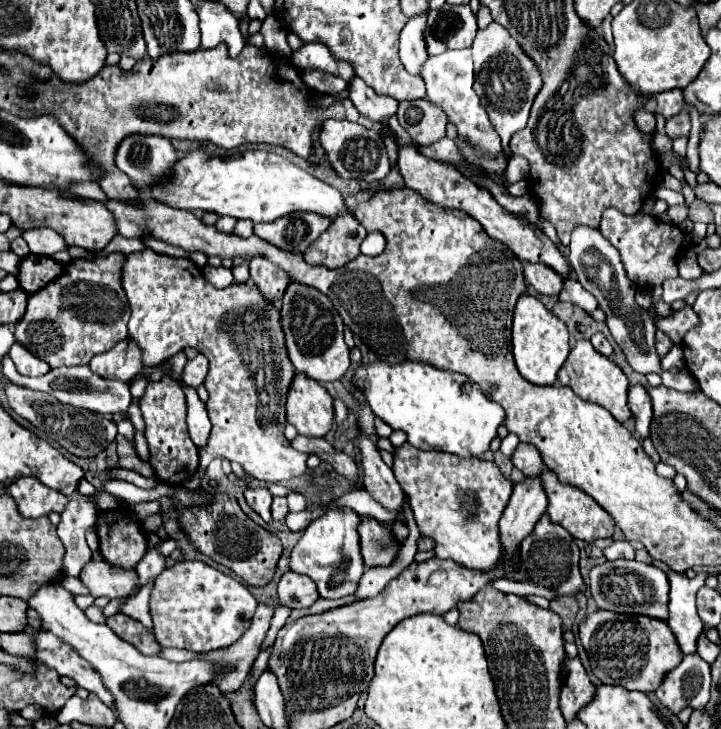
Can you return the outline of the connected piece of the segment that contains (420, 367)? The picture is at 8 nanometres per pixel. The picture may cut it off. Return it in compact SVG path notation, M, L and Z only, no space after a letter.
M370 362L354 374L354 386L364 392L372 412L392 430L408 434L408 442L420 450L442 450L458 456L480 456L504 422L504 410L468 376L440 370L424 362Z

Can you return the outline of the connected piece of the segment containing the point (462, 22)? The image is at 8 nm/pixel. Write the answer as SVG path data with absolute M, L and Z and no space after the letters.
M444 4L440 10L430 10L424 42L430 56L442 54L452 48L468 48L478 32L476 18L470 6L450 6Z

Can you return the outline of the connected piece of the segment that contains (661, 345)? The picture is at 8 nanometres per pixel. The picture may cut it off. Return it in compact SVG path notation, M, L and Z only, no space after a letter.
M656 332L656 350L658 350L658 354L660 356L664 356L664 354L668 354L670 350L672 350L672 340L668 340L668 336L664 336L664 332Z

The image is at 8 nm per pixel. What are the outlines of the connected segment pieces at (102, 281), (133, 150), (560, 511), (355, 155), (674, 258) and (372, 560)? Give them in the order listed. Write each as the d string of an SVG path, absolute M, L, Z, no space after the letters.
M114 252L108 256L100 256L100 260L76 260L68 264L68 298L28 298L26 314L16 324L16 342L28 348L34 356L48 362L52 368L60 366L78 366L88 364L92 356L110 350L116 342L128 338L128 318L130 304L126 292L122 288L122 266L126 256L122 252Z
M130 134L116 148L116 166L124 174L130 176L132 184L138 184L138 182L148 184L148 180L156 180L156 178L152 178L152 174L164 176L164 172L168 172L168 164L172 164L172 160L176 160L176 150L170 144L170 140L162 138L162 136Z
M544 470L540 474L540 478L542 478L544 490L548 494L548 502L550 502L548 504L548 514L550 514L552 522L564 526L574 538L584 540L584 542L594 542L598 538L610 538L612 536L616 524L614 524L612 516L608 516L608 512L604 508L600 508L600 504L596 500L592 500L586 492L582 492L576 486L562 484L552 470Z
M326 120L320 130L320 144L326 152L326 158L334 172L344 180L364 180L364 182L376 182L382 180L390 172L390 160L386 156L386 148L382 142L382 136L376 130L368 130L358 122L348 120Z
M608 208L602 214L600 232L618 248L622 256L622 264L628 272L628 278L640 288L656 286L656 284L662 284L664 278L678 276L678 248L684 244L684 232L678 230L678 226L666 224L644 212L636 212L628 216L628 214L622 214L620 210Z
M362 518L358 524L360 552L366 568L390 566L398 556L400 542L394 538L392 528L374 518Z

